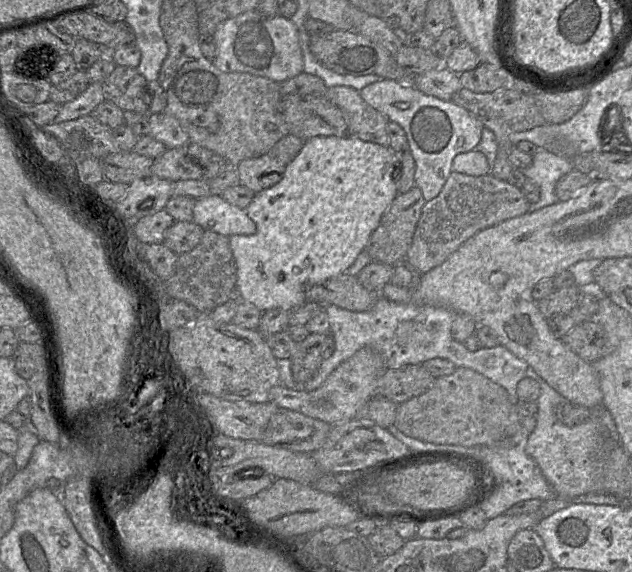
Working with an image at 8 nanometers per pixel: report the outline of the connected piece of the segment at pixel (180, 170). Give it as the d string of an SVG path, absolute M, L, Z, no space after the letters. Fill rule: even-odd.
M185 147L166 149L153 160L151 175L171 182L198 180L203 178L203 170L186 152Z

